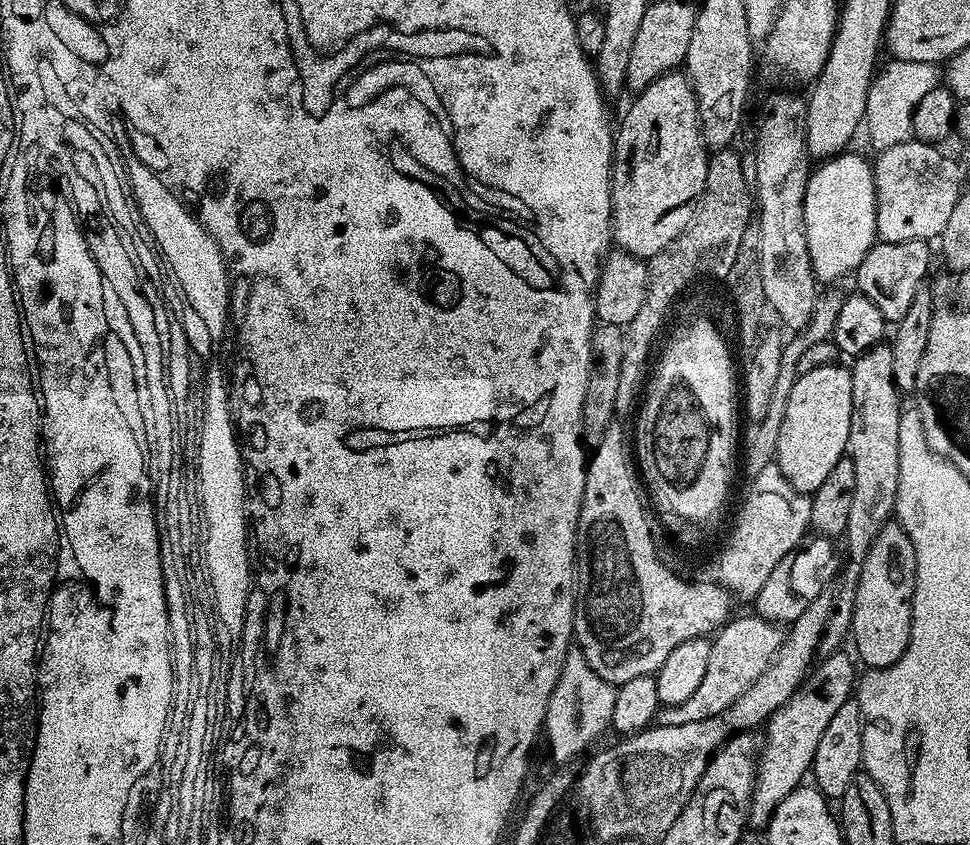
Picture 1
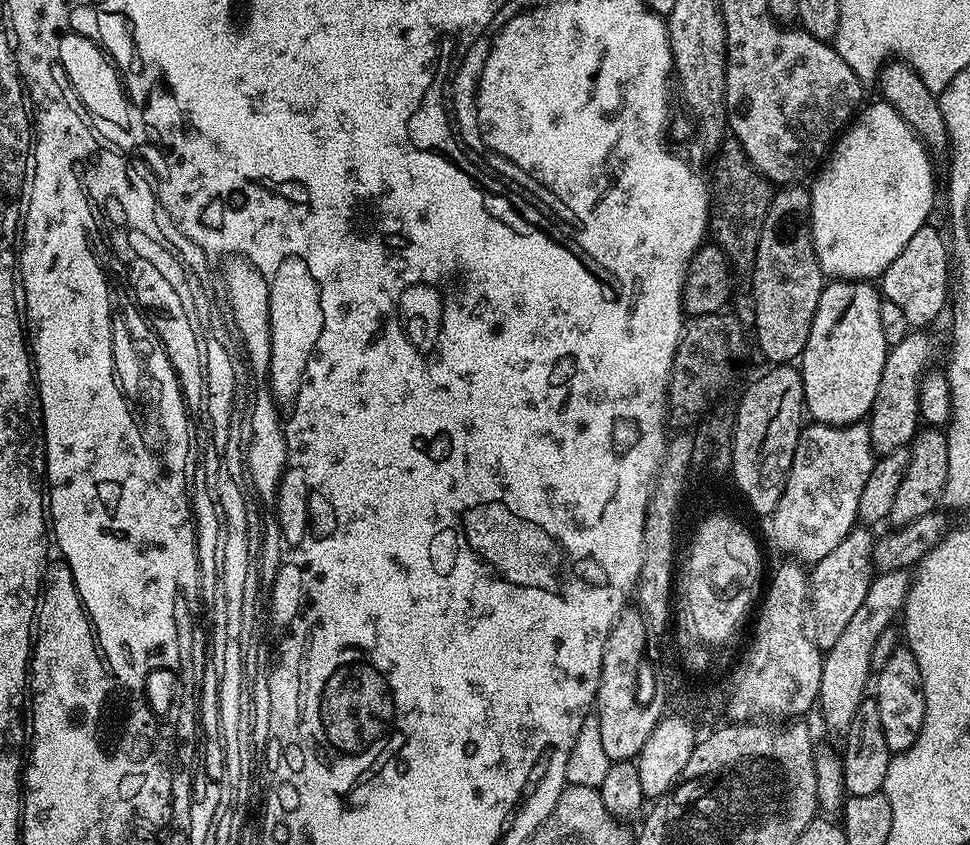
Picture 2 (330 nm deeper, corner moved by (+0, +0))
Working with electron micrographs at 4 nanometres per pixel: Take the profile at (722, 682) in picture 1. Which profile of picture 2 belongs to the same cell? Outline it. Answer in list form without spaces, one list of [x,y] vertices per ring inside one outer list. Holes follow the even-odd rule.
[[[864,526],[853,528],[849,536],[842,538],[842,542],[838,542],[838,546],[826,554],[826,558],[811,565],[808,582],[810,624],[814,629],[816,646],[821,650],[832,648],[834,642],[842,638],[842,630],[846,630],[846,625],[850,623],[850,618],[854,618],[858,606],[862,606],[862,598],[866,598],[866,590],[872,585],[874,536],[868,532],[871,531]]]

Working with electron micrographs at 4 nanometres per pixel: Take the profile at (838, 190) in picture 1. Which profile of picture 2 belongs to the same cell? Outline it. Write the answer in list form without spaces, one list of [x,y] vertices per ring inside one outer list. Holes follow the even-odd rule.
[[[887,106],[879,107],[865,107],[864,116],[862,112],[847,125],[846,131],[835,141],[830,155],[815,173],[811,181],[813,184],[810,184],[814,254],[828,278],[869,281],[879,277],[882,270],[894,262],[902,246],[910,242],[921,224],[929,223],[928,215],[936,204],[936,172],[928,169],[933,159],[929,149],[923,140],[916,139],[916,131],[909,124],[904,124],[896,111]]]

